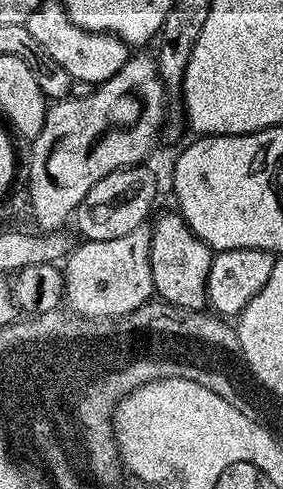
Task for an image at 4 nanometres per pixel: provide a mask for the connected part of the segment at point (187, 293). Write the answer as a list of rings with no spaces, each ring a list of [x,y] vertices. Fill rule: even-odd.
[[[171,212],[153,219],[154,226],[150,230],[150,263],[152,264],[152,280],[154,294],[162,302],[180,309],[205,311],[206,285],[210,271],[212,251],[188,228],[181,214]]]

